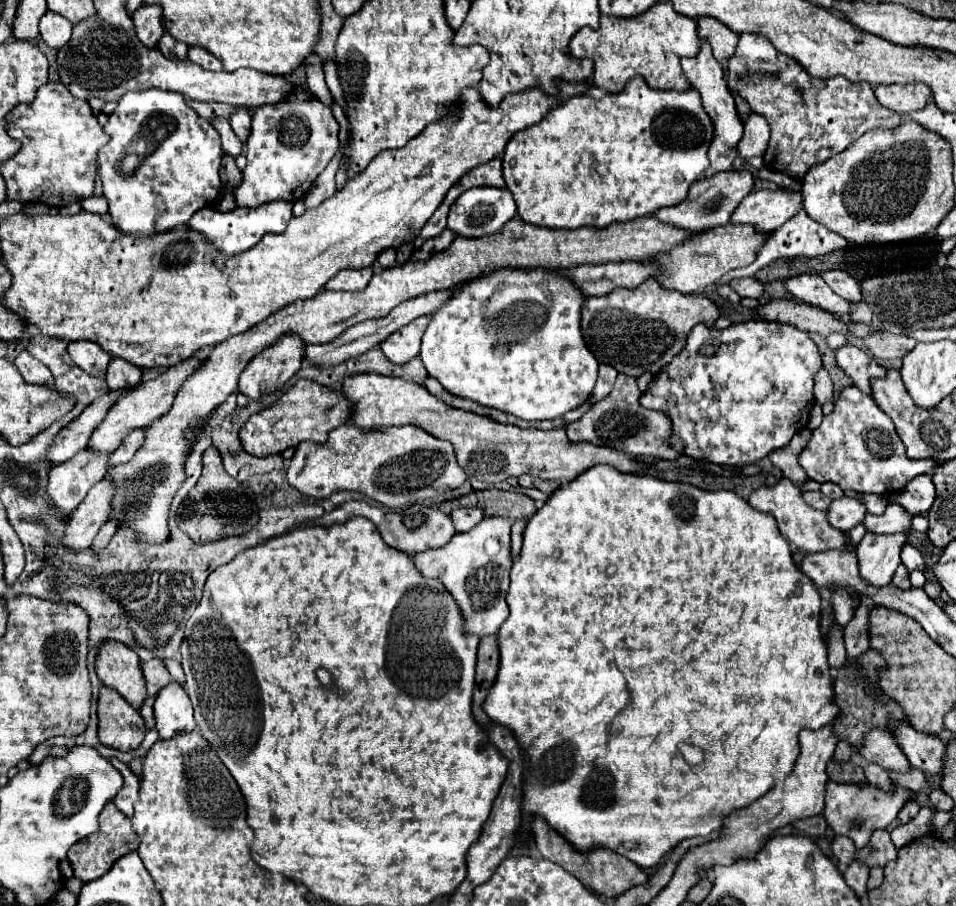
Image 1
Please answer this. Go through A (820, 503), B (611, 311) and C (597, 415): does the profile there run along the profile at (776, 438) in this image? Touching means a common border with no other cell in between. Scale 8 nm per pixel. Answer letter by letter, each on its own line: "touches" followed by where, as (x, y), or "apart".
A: apart
B: touches (684, 346)
C: touches (665, 416)

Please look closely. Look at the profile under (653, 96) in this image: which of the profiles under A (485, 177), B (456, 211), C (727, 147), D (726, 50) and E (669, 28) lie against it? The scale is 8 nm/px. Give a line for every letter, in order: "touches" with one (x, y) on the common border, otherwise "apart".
A: touches (502, 174)
B: touches (513, 199)
C: touches (711, 124)
D: apart
E: touches (649, 86)

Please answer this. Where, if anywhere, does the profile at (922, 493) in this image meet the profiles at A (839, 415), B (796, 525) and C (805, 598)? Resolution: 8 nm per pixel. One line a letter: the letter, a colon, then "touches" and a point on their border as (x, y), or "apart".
A: touches (908, 482)
B: apart
C: apart

